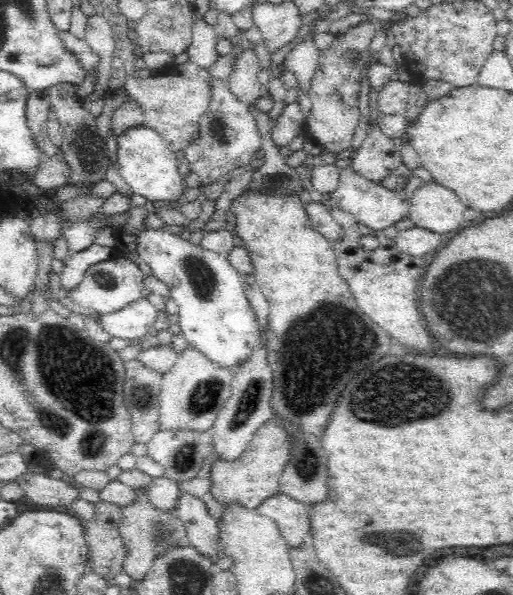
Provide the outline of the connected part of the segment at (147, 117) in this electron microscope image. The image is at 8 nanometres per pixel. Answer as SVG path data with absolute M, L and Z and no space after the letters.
M187 61L184 65L173 67L171 75L140 79L133 77L128 85L126 95L141 108L143 126L157 133L175 151L184 151L195 130L200 125L202 116L207 113L213 99L212 74L205 67L199 67Z

